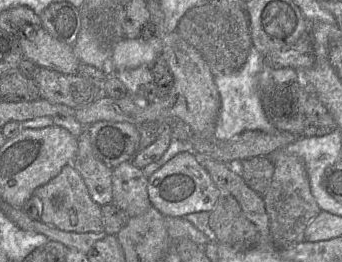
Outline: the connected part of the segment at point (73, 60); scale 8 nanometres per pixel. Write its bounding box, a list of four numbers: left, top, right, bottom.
[18,26,80,74]

